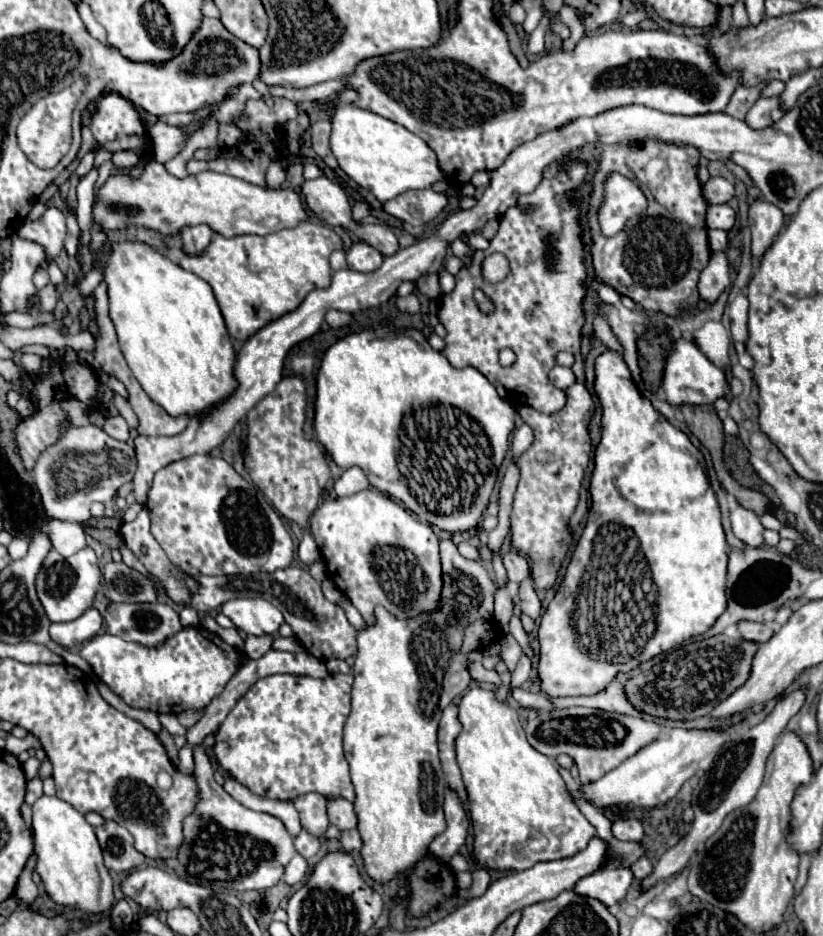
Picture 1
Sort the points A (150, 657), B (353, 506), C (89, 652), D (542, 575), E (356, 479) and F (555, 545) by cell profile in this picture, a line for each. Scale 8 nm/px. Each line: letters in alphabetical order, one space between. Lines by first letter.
A C
B
D F
E

